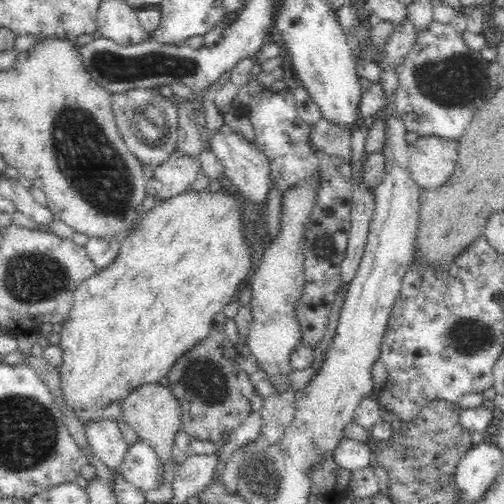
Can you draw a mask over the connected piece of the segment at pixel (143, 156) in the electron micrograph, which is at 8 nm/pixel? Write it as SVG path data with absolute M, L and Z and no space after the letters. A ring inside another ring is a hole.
M158 87L115 92L110 94L109 99L118 130L130 152L148 168L155 169L164 164L177 147L179 126L177 106L173 105L167 97L162 96Z

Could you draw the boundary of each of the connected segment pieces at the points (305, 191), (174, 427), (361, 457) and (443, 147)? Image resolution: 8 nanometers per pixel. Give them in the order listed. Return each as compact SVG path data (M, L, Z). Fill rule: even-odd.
M302 184L294 188L282 199L280 215L280 232L268 246L267 254L262 257L257 270L251 276L252 291L252 326L247 344L255 356L260 370L266 373L267 379L274 387L274 393L286 394L292 388L290 377L295 370L290 365L290 356L294 348L301 343L298 308L303 294L304 284L304 248L303 232L309 221L309 210L316 202L313 184Z
M162 383L144 384L122 400L123 420L136 432L139 440L147 442L158 459L167 462L173 456L174 440L181 431L182 407L169 388Z
M344 438L334 450L333 458L338 468L353 473L372 466L374 455L366 441Z
M423 136L407 148L412 180L421 189L436 189L454 174L458 164L458 141L440 136Z

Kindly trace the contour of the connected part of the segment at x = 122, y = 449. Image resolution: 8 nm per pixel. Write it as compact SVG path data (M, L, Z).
M90 422L84 430L92 454L108 469L117 470L125 462L130 445L115 422Z

